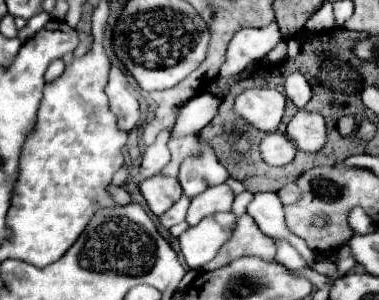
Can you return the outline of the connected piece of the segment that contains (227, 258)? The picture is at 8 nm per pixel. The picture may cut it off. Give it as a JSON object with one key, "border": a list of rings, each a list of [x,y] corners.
{"border":[[[243,214],[237,218],[231,238],[223,244],[219,254],[209,264],[203,266],[203,270],[221,268],[223,264],[229,264],[239,256],[261,256],[265,260],[275,260],[275,252],[277,252],[275,240],[265,236],[249,214]]]}

